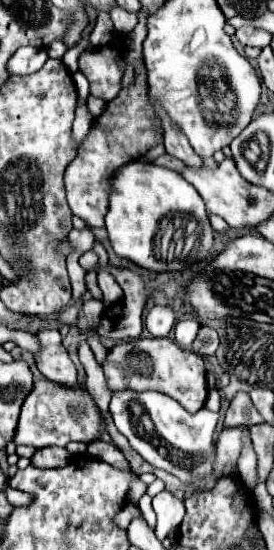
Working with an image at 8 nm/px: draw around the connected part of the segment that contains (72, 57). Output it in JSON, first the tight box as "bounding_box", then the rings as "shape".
{"bounding_box":[62,37,90,74],"shape":[[[88,37],[82,39],[82,43],[79,43],[77,46],[68,49],[62,58],[62,62],[66,65],[66,68],[70,71],[71,74],[76,73],[79,70],[78,67],[78,57],[82,51],[90,46],[88,43]]]}

